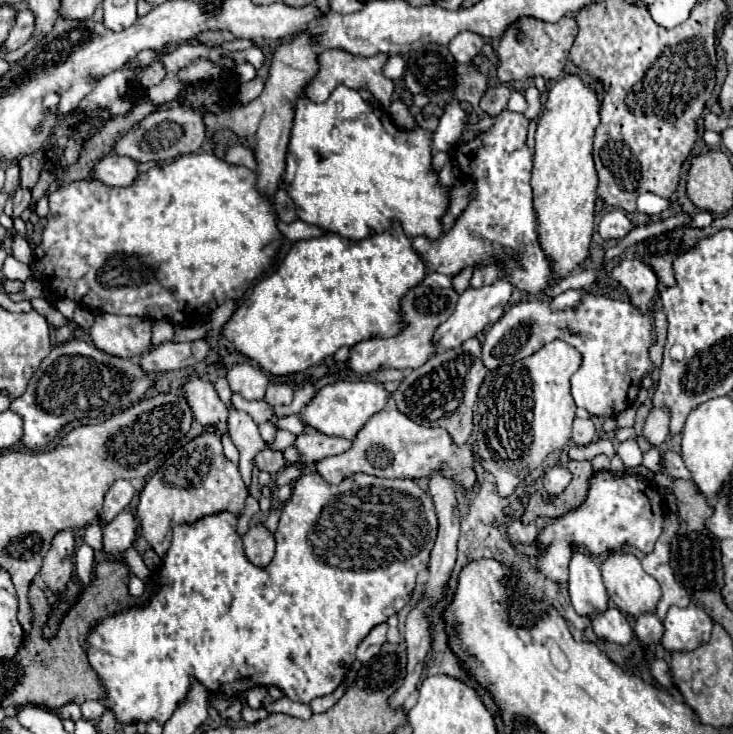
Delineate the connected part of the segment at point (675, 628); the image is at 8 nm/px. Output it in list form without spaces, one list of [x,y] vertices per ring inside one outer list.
[[[697,606],[669,608],[663,646],[669,652],[691,652],[711,638],[711,618]]]

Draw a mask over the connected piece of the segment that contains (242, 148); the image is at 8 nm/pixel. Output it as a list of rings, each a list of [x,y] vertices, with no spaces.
[[[239,142],[235,146],[231,146],[225,154],[225,160],[229,164],[237,164],[237,166],[245,166],[249,170],[255,170],[257,168],[257,160],[255,160],[255,152],[253,148],[249,148],[249,144],[245,142]]]

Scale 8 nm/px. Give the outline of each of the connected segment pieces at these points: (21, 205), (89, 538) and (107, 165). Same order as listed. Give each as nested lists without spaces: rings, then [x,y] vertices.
[[[17,190],[15,194],[15,206],[13,206],[13,218],[19,218],[21,212],[25,208],[29,208],[29,200],[31,200],[31,192],[29,190]]]
[[[91,524],[89,528],[86,528],[83,534],[84,543],[88,544],[94,550],[101,550],[103,548],[103,542],[101,542],[101,536],[103,536],[103,530],[99,524]]]
[[[109,156],[95,164],[97,178],[107,186],[131,186],[139,178],[139,164],[133,158]]]

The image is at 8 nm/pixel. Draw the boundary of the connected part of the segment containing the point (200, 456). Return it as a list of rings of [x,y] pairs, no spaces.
[[[205,432],[203,436],[175,450],[171,458],[165,460],[163,466],[157,470],[157,474],[145,484],[137,506],[141,532],[153,546],[157,556],[165,558],[171,546],[173,526],[193,524],[205,516],[219,512],[231,512],[239,516],[245,510],[247,496],[249,492],[241,480],[237,466],[223,456],[219,436],[215,432]]]

